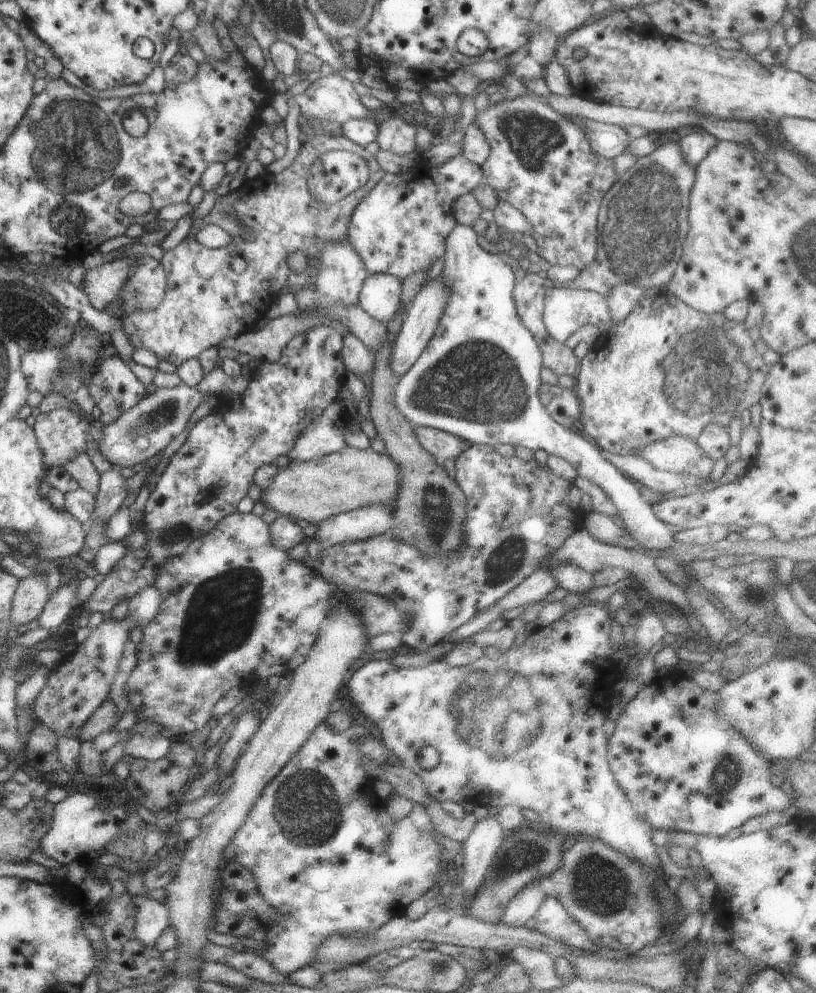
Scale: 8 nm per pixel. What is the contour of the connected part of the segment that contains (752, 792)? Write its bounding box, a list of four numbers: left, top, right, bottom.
[609,676,797,837]

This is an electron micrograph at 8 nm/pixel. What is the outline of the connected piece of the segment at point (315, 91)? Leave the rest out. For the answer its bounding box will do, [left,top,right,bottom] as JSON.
[292,73,374,121]

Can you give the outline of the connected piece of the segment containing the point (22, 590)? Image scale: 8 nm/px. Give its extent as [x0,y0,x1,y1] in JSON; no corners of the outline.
[12,572,49,630]

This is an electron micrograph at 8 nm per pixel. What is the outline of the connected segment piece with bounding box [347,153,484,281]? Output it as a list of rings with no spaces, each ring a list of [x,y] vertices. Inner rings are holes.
[[[463,153],[454,156],[438,166],[422,160],[419,166],[405,173],[386,173],[370,194],[361,198],[354,209],[349,225],[347,240],[360,255],[369,274],[384,273],[398,277],[401,281],[411,274],[428,271],[432,264],[445,254],[445,238],[456,226],[453,217],[453,202],[462,195],[470,193],[483,178],[481,166],[470,162]]]

